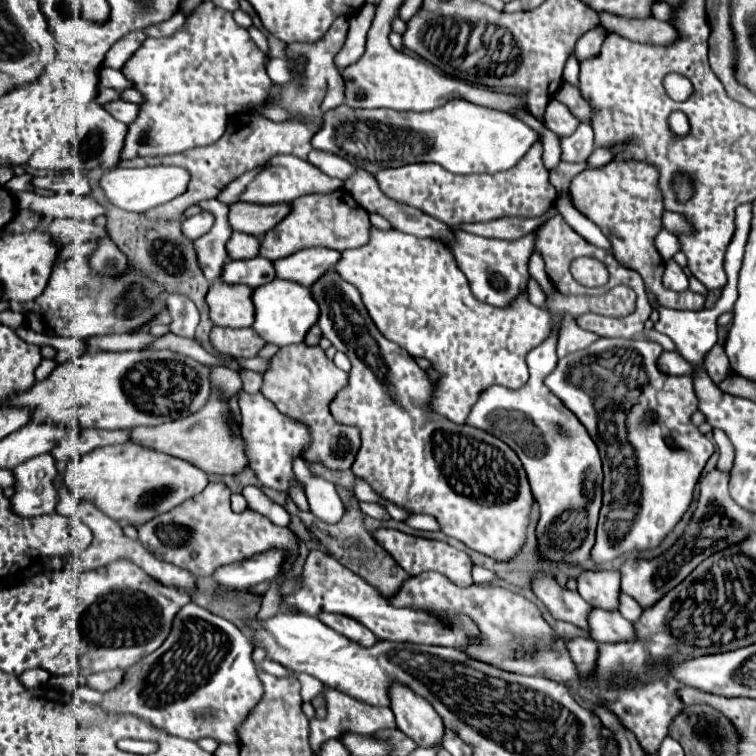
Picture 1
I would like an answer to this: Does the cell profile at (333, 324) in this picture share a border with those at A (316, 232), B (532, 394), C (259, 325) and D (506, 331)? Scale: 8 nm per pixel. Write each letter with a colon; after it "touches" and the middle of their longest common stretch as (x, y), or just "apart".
A: apart
B: touches (512, 449)
C: touches (315, 302)
D: touches (370, 316)

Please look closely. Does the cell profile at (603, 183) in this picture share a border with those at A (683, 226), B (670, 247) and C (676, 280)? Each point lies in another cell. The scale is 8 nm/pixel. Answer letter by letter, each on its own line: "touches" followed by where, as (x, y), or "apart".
A: touches (661, 219)
B: touches (656, 248)
C: touches (668, 288)

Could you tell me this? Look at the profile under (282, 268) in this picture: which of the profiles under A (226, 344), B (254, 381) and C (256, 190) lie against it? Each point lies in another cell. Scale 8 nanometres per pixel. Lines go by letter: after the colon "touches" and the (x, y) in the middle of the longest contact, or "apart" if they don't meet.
A: apart
B: apart
C: apart

